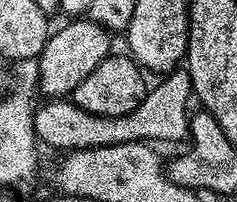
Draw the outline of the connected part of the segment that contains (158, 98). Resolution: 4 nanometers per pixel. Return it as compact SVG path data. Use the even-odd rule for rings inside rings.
M180 66L165 75L130 112L122 116L98 116L78 108L71 100L48 100L35 111L37 139L46 147L53 146L59 152L106 148L127 142L180 142L187 141L191 131L190 109L192 81L187 67Z

